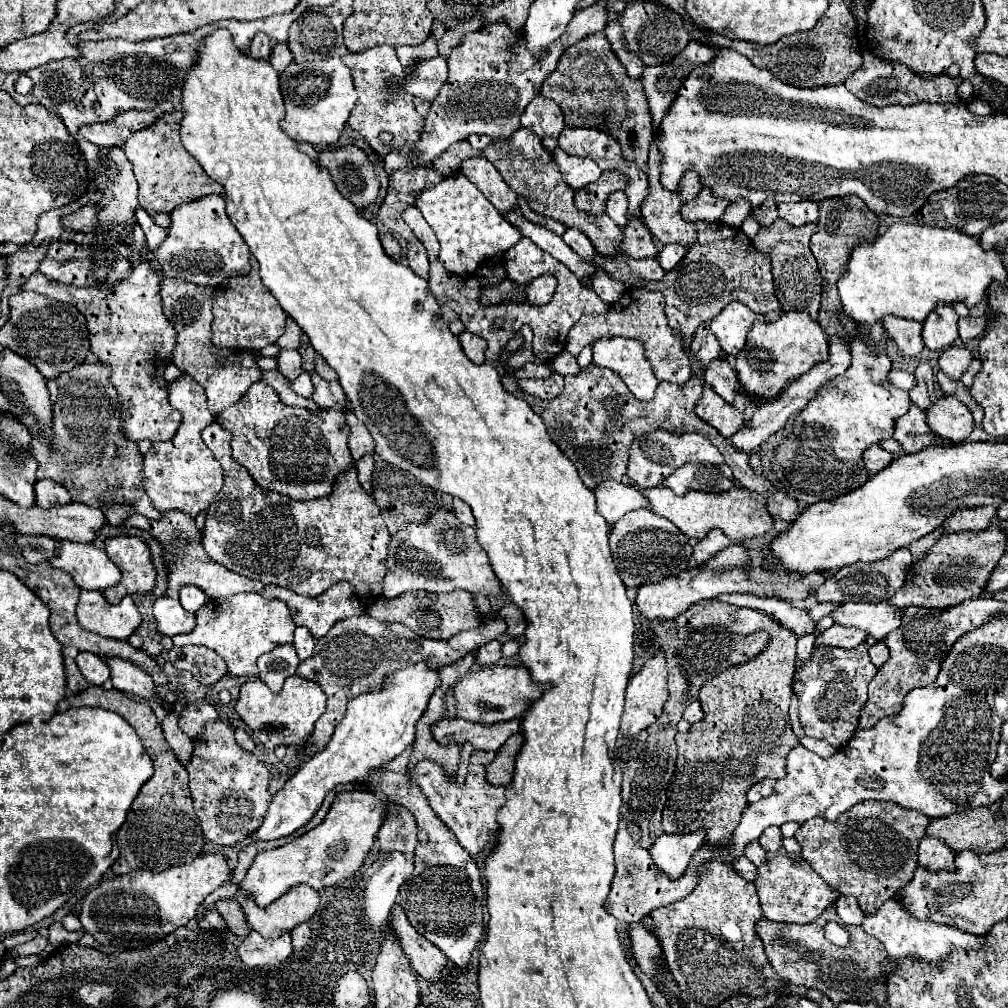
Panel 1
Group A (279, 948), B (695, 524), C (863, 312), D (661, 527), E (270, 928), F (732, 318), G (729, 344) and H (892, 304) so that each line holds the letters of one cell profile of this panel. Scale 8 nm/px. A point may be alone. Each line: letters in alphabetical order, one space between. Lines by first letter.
A
B
C H
D
E
F G

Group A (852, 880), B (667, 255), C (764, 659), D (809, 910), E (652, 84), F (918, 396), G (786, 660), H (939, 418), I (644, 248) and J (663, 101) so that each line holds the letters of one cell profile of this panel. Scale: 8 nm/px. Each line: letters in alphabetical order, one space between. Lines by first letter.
A
B
C G
D
E J
F
H
I

